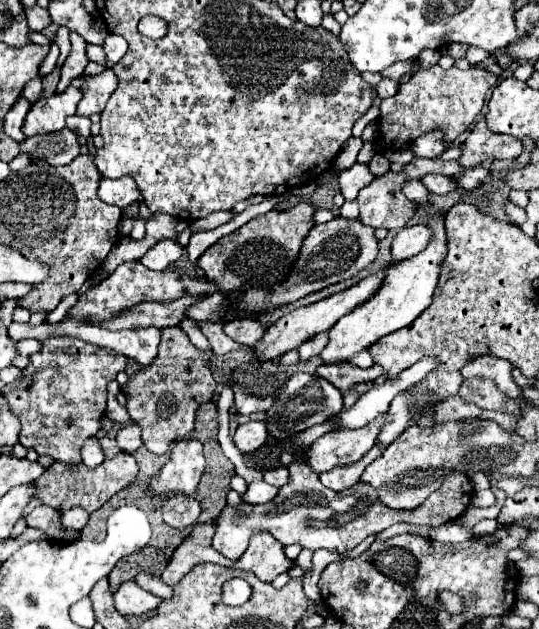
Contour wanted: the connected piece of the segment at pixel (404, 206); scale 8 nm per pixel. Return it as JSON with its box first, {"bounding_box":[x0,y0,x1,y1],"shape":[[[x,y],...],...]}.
{"bounding_box":[358,158,460,230],"shape":[[[416,158],[412,160],[410,164],[404,166],[402,172],[392,172],[388,170],[386,174],[374,178],[366,188],[362,188],[358,192],[358,204],[360,204],[360,222],[366,224],[366,226],[372,226],[372,228],[386,228],[386,230],[400,230],[404,228],[412,218],[414,218],[414,210],[416,210],[416,204],[408,198],[404,198],[402,194],[402,186],[410,180],[420,180],[422,176],[426,174],[432,174],[432,172],[444,172],[448,176],[456,176],[460,174],[460,166],[456,160],[450,160],[450,162],[444,162],[444,160],[424,160],[424,158]]]}

